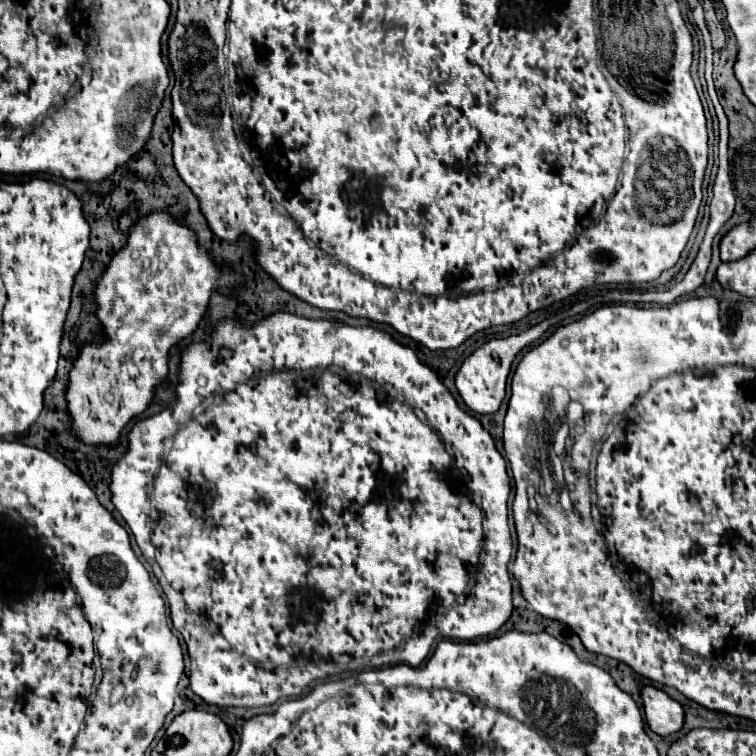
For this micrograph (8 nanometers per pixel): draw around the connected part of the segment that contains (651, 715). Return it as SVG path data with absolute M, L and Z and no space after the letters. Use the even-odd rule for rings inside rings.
M651 685L643 687L641 699L643 699L643 707L645 707L647 725L653 733L657 733L659 737L667 737L667 735L681 731L683 707L675 699L671 699L667 693L663 693L661 689L655 689Z

